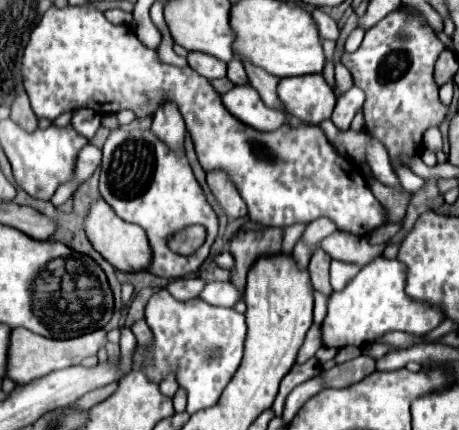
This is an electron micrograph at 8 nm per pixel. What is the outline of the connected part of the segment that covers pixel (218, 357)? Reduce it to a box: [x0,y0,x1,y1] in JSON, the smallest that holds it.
[132,288,246,414]

